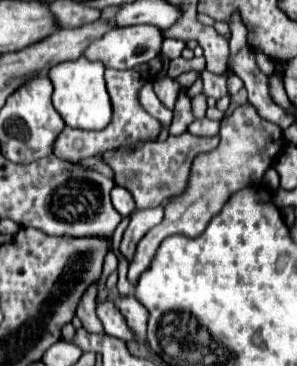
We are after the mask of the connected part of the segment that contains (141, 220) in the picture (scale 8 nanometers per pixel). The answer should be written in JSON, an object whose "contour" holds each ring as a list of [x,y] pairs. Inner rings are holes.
{"contour":[[[156,206],[156,208],[146,208],[146,210],[136,210],[132,212],[130,216],[130,224],[124,232],[124,238],[122,238],[122,244],[120,244],[120,252],[132,260],[132,254],[136,250],[136,244],[138,240],[154,226],[158,226],[162,222],[162,216],[164,216],[164,208],[162,206]]]}

